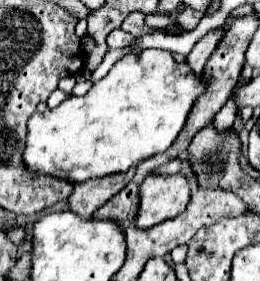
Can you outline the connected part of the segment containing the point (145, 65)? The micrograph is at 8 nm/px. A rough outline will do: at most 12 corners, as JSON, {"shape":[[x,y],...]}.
{"shape":[[163,49],[27,121],[23,165],[81,183],[163,153],[203,93]]}

